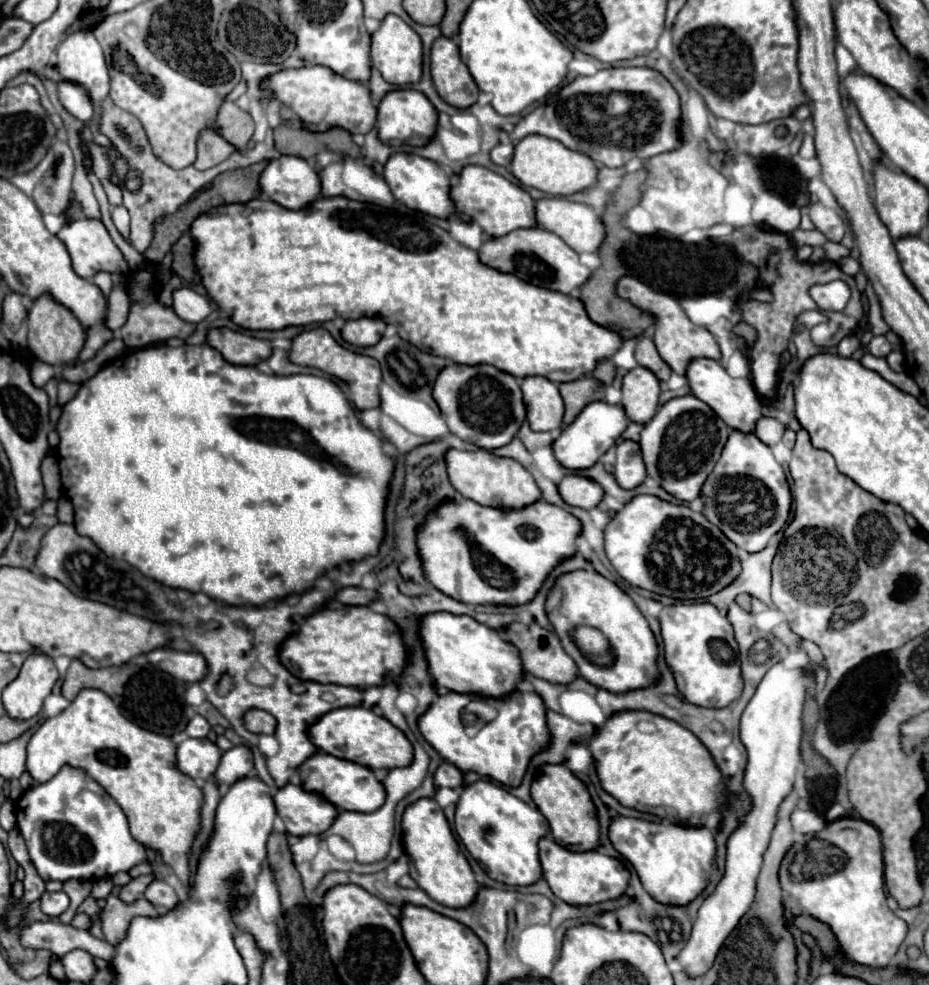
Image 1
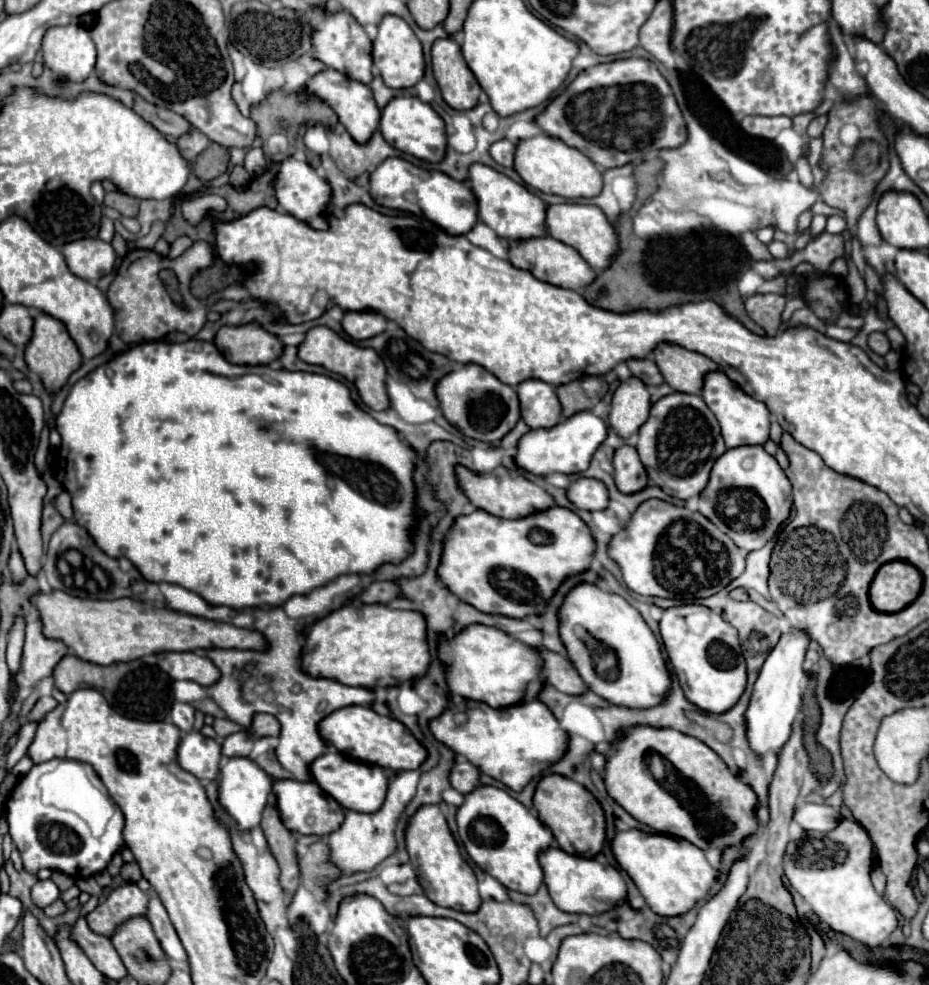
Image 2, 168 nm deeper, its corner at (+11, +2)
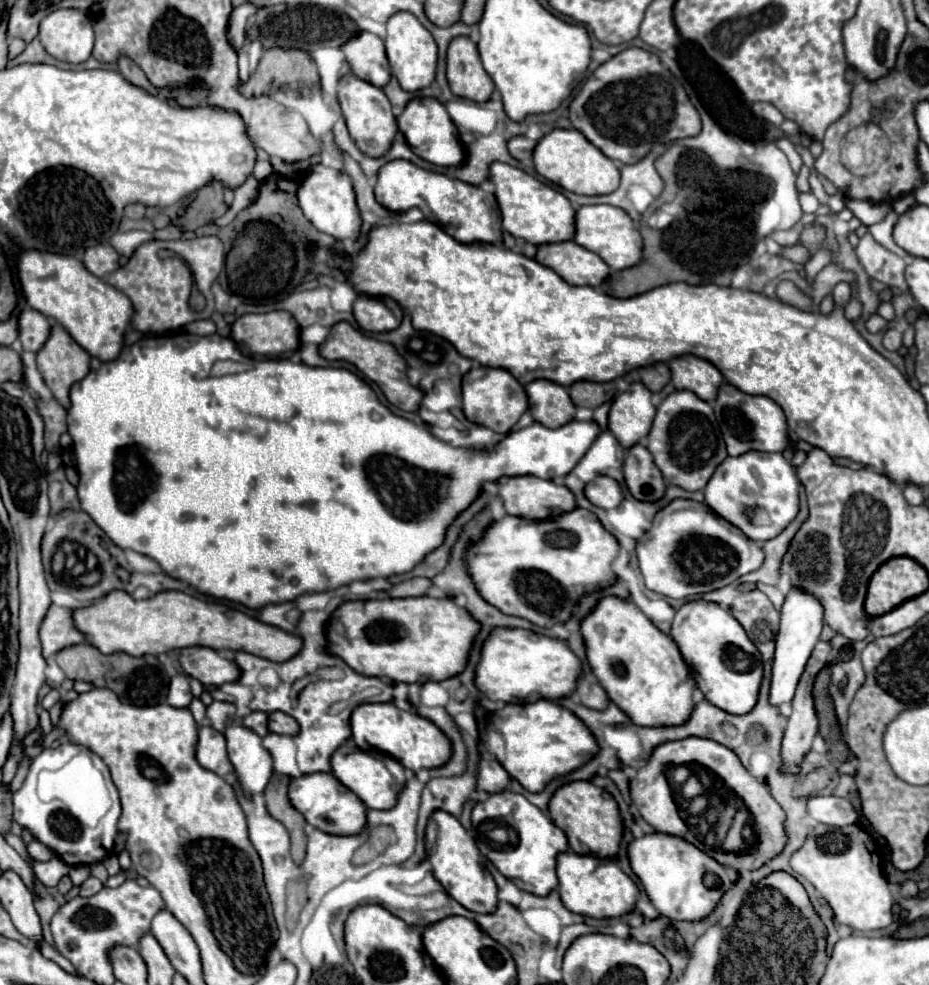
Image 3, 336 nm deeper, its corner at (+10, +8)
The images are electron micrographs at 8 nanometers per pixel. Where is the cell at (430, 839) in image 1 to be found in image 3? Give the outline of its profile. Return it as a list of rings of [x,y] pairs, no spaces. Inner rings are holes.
[[[433,812],[425,830],[425,850],[427,860],[433,866],[435,878],[443,884],[447,894],[455,898],[461,906],[469,908],[471,912],[479,914],[491,914],[497,910],[497,884],[489,870],[481,866],[481,854],[475,846],[475,840],[469,836],[469,832],[461,826],[461,822],[447,812]]]

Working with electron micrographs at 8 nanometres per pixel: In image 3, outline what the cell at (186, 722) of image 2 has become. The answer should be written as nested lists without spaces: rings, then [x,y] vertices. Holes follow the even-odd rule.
[[[177,674],[171,678],[169,684],[169,694],[167,694],[167,704],[175,708],[187,708],[189,702],[193,700],[191,688],[189,688],[189,678],[187,674]]]

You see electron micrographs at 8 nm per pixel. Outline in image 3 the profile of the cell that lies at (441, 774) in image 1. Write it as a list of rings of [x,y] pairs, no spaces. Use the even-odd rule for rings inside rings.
[[[481,760],[477,774],[477,790],[499,794],[507,790],[509,780],[511,780],[509,772],[497,760]]]

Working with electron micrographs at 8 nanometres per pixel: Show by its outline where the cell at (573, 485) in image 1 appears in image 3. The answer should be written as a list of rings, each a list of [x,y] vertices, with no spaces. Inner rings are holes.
[[[597,476],[597,480],[585,486],[585,496],[599,508],[605,508],[605,510],[617,508],[623,500],[623,492],[621,492],[621,486],[615,482],[617,480],[609,476]]]

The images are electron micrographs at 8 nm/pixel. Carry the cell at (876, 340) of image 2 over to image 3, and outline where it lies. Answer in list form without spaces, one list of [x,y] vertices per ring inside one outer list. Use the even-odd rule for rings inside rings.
[[[889,328],[883,336],[883,346],[887,350],[899,350],[903,346],[903,332],[899,332],[895,328]]]

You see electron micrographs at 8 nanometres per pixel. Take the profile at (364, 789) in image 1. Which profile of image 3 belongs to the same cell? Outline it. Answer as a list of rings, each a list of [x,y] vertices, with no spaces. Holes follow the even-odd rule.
[[[337,750],[331,758],[331,766],[333,766],[335,778],[341,784],[345,784],[349,790],[353,790],[367,804],[367,808],[391,810],[397,804],[399,794],[407,782],[403,764],[385,752],[355,750],[353,754],[343,754],[341,750]]]

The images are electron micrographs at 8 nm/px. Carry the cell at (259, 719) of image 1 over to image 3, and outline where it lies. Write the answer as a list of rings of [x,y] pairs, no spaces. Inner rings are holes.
[[[271,712],[269,714],[269,730],[275,734],[285,734],[285,736],[297,736],[299,734],[299,724],[293,716],[285,712]]]

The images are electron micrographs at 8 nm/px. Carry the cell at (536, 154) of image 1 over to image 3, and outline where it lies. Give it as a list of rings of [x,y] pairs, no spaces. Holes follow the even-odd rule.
[[[555,128],[553,132],[545,134],[543,140],[537,144],[537,148],[533,150],[533,164],[543,178],[559,184],[569,192],[585,194],[585,196],[611,194],[617,190],[619,178],[621,178],[617,164],[611,158],[607,158],[599,148],[595,148],[575,128],[569,128],[569,130]]]

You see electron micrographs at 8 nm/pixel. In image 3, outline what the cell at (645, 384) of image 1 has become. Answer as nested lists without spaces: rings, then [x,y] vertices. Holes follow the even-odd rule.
[[[635,382],[613,400],[609,410],[609,432],[623,448],[631,448],[649,434],[653,418],[655,406],[651,402],[651,392],[641,382]]]

